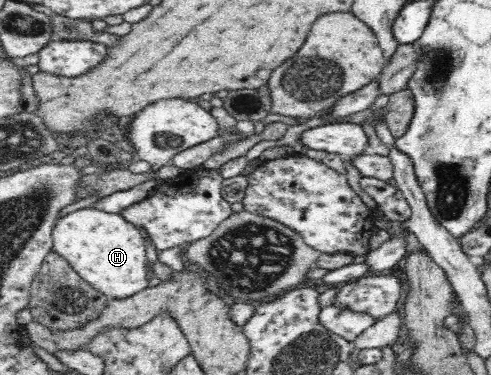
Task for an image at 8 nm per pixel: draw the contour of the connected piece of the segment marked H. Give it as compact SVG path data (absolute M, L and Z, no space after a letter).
M82 208L80 210L76 210L68 214L65 218L62 218L55 222L53 226L53 246L54 252L57 252L62 258L65 258L69 265L72 267L74 272L78 273L78 276L87 282L94 290L97 290L100 294L107 296L109 299L113 300L126 300L134 294L138 294L141 290L148 288L148 258L146 257L146 241L142 239L142 234L132 225L126 223L124 221L123 216L121 214L108 214L102 210L96 210L95 208Z

